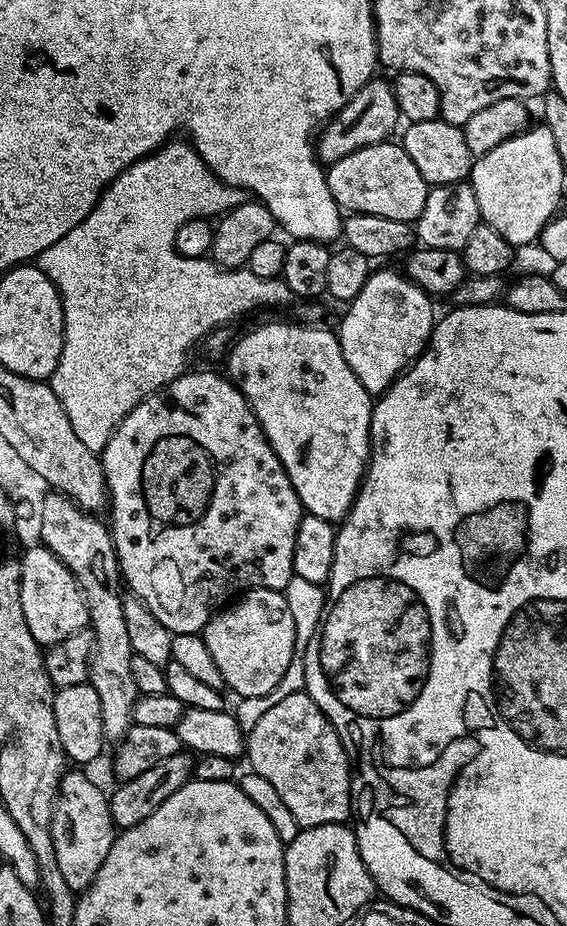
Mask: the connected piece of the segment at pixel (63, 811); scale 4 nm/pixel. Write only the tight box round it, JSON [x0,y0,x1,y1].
[52,770,118,894]

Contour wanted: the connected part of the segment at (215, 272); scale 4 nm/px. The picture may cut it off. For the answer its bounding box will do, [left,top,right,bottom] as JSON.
[34,143,294,454]

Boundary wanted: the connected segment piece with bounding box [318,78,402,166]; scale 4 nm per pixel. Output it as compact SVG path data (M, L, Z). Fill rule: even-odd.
M373 78L332 115L332 119L323 125L318 136L318 159L321 165L327 166L346 158L346 154L354 154L354 150L362 150L366 146L383 144L396 128L396 123L401 123L400 107L391 83L386 79Z

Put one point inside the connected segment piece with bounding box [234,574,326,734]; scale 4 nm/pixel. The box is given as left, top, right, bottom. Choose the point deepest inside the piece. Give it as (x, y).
(307, 600)

